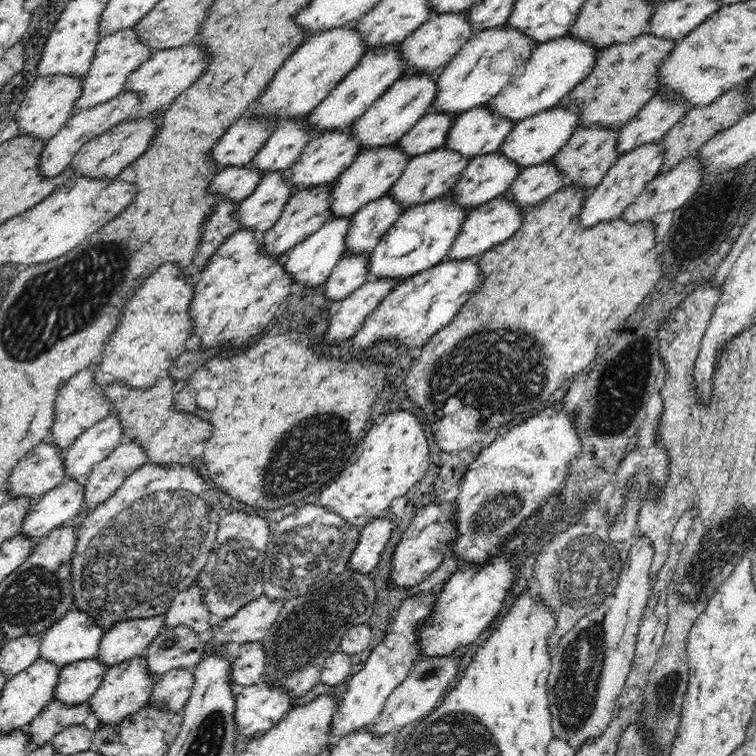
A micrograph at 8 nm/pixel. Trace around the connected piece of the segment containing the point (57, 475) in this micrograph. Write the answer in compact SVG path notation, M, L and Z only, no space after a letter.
M51 439L41 442L14 466L7 487L12 496L39 499L66 480L64 456L66 448L56 446Z

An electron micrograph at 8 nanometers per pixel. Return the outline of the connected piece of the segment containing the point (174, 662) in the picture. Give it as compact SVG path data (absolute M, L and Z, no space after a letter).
M165 626L144 651L148 669L157 678L173 668L199 665L208 654L198 633L186 626Z

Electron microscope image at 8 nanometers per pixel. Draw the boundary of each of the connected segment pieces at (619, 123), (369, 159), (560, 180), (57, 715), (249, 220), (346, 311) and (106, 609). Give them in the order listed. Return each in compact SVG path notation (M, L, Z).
M654 33L635 36L629 43L614 43L600 48L598 63L565 101L580 111L580 127L608 125L622 128L656 95L660 88L660 66L676 48L678 40L658 37Z
M398 143L362 148L356 160L352 162L334 183L332 190L332 217L353 215L367 202L388 193L398 182L400 175L406 170L412 156L406 153Z
M548 159L543 163L524 167L518 178L510 184L508 193L525 210L526 205L554 194L566 184L568 182L562 169L552 159Z
M52 699L38 716L27 726L29 734L31 734L31 744L29 745L28 752L32 752L44 744L52 741L55 734L58 734L62 729L68 726L80 726L83 722L86 722L86 718L92 714L89 701L76 703L62 703L60 699Z
M269 170L263 174L256 190L239 204L238 221L241 227L265 233L276 224L284 206L296 191L288 173L289 170Z
M375 278L340 302L340 310L328 328L328 338L342 344L350 340L372 311L398 285L394 278Z
M152 462L143 464L138 470L134 471L132 476L128 476L124 480L122 486L110 498L103 500L96 506L77 530L79 538L76 543L76 550L74 550L74 556L72 556L71 576L74 590L74 606L90 614L100 625L106 627L106 630L118 621L150 618L158 615L164 616L168 608L170 608L176 594L194 584L203 566L208 562L208 558L210 558L212 550L214 550L216 536L218 536L218 524L220 524L220 494L218 494L218 490L212 484L208 484L204 480L204 476L198 474L198 469L191 462L187 464L184 462L181 464Z

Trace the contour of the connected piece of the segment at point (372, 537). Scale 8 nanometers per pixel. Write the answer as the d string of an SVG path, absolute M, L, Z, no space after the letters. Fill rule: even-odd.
M386 516L374 519L368 526L361 528L359 542L356 551L350 558L348 568L363 573L370 573L376 568L392 536L390 524L390 519Z

